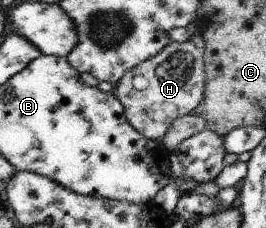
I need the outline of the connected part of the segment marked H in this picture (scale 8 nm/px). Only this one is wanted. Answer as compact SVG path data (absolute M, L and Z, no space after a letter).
M199 18L194 23L196 30L189 40L185 41L185 43L171 41L163 47L158 55L127 71L125 76L114 87L113 94L123 105L127 122L146 139L152 141L162 140L171 123L177 117L194 113L195 109L203 101L206 83L206 70L204 69L205 41L202 37L203 23Z

